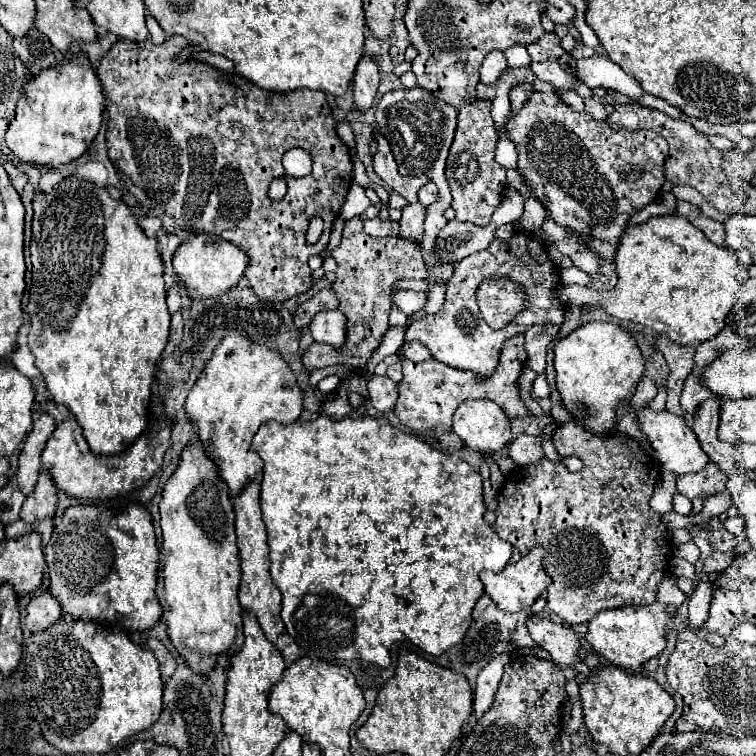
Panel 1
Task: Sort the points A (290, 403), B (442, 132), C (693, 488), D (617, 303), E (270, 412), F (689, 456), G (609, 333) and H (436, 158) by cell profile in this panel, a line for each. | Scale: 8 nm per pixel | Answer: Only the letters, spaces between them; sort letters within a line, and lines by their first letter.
A E
B H
C
D
F
G

